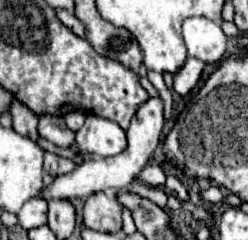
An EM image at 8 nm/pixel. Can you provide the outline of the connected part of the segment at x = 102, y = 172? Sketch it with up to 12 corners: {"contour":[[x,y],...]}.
{"contour":[[149,97],[121,155],[87,159],[39,197],[87,199],[127,189],[159,143],[163,99]]}

